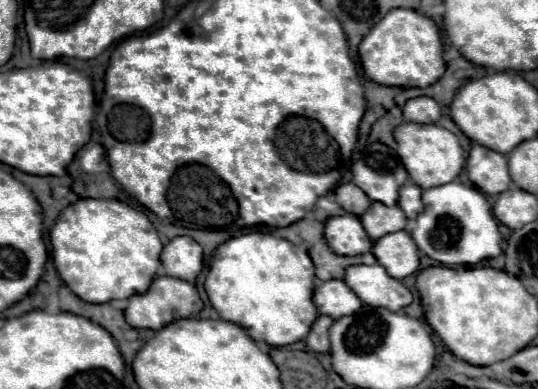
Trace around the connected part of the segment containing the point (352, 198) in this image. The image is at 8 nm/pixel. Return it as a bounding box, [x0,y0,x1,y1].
[336,182,372,216]

